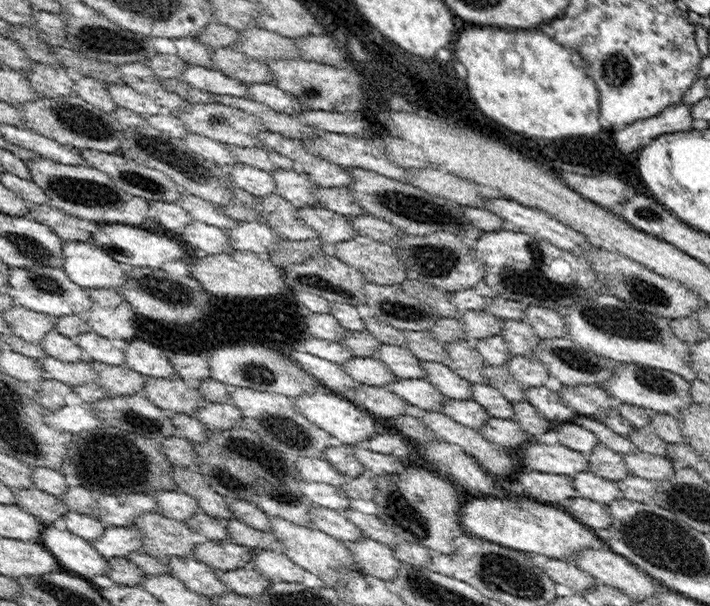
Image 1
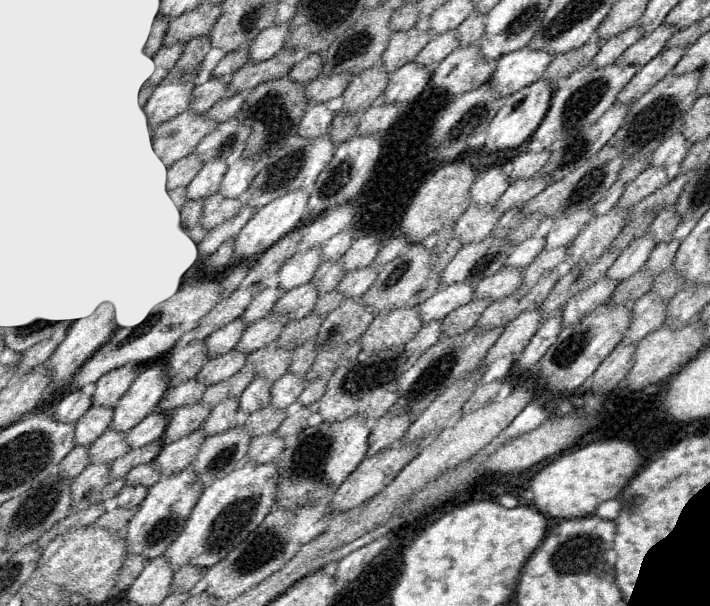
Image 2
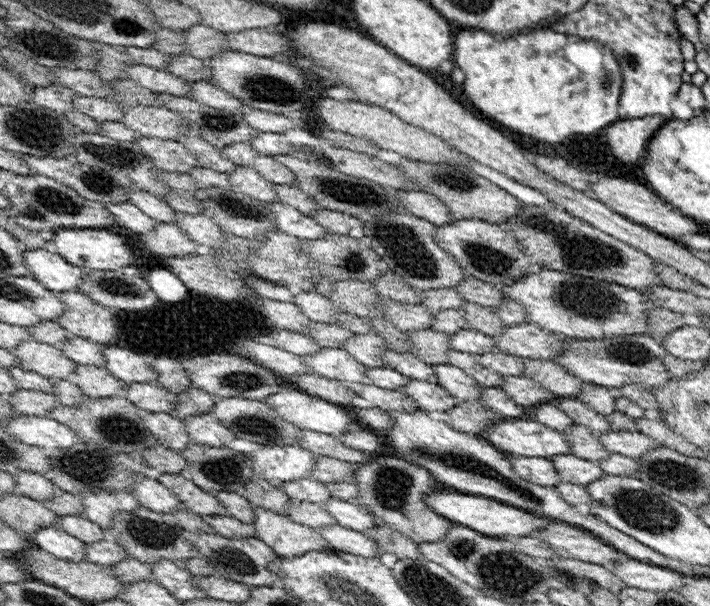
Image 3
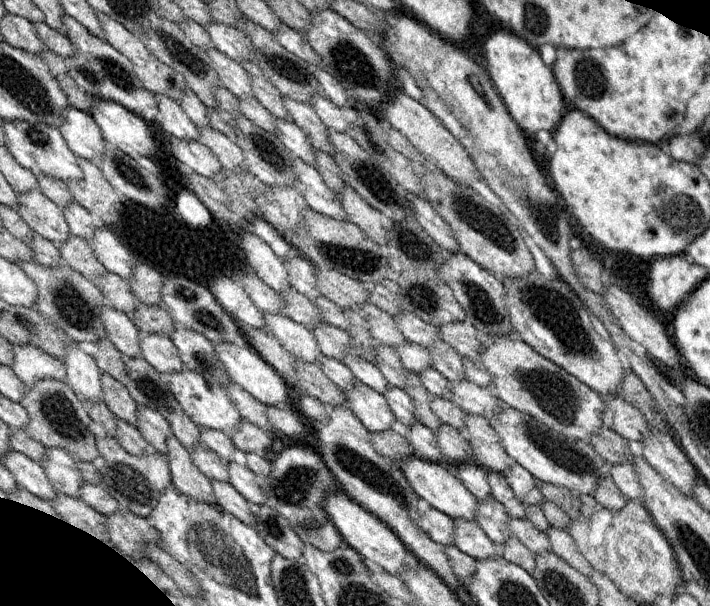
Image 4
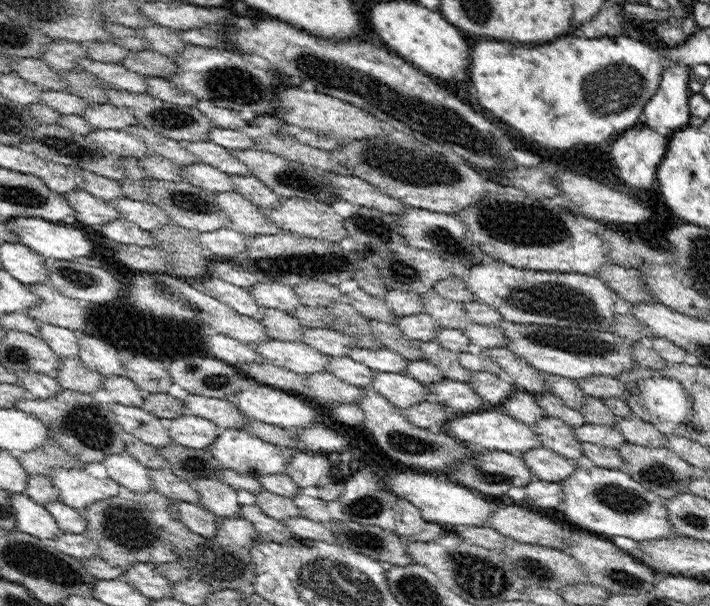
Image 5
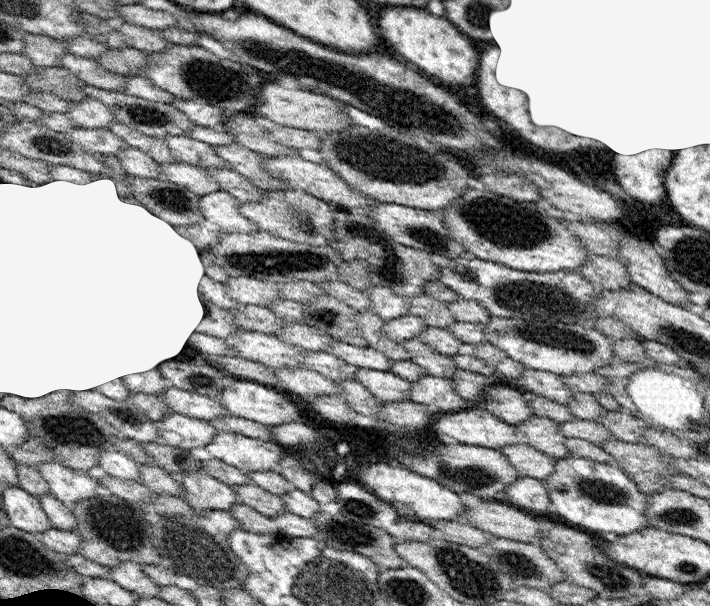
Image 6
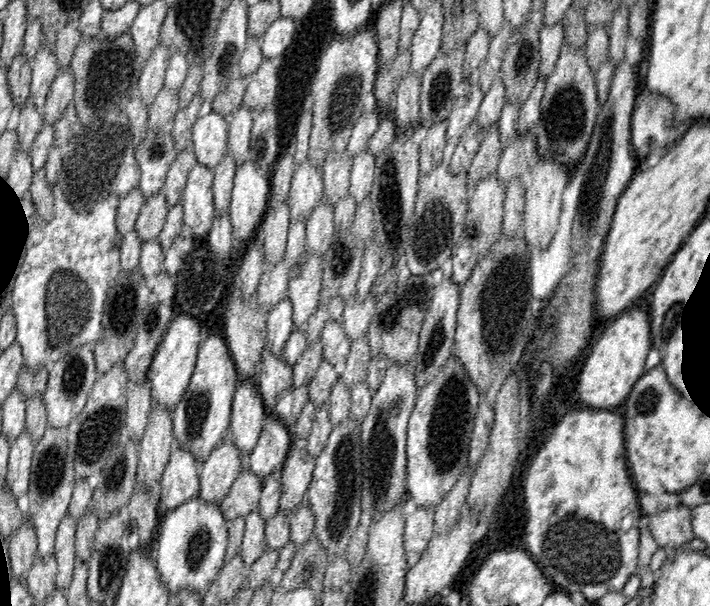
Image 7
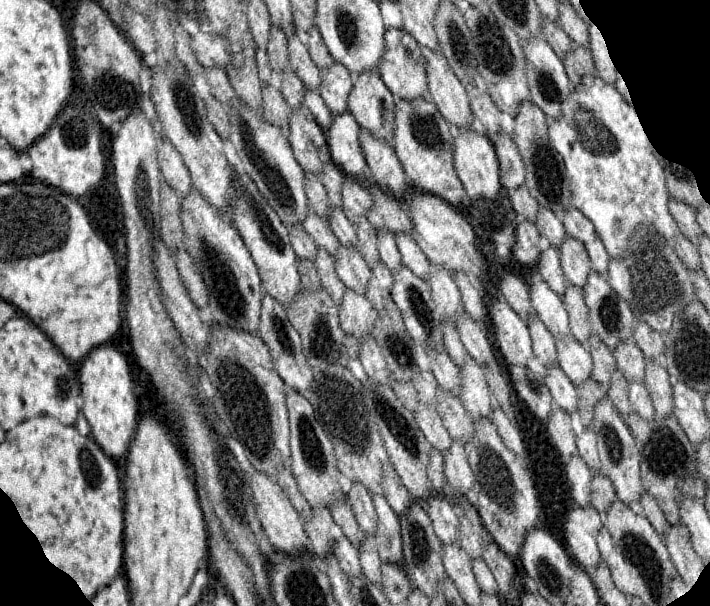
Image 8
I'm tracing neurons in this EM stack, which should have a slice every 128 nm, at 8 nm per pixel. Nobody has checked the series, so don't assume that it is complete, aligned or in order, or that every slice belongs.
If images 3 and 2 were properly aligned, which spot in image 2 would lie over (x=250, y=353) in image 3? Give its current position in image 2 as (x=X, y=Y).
(x=363, y=187)

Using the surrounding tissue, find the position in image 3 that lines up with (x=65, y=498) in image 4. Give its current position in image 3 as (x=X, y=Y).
(x=176, y=603)

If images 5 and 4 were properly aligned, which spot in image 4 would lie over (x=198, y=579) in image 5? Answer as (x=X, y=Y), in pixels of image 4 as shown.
(x=95, y=486)

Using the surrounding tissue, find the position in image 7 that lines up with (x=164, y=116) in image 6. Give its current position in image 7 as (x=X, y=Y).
(x=522, y=94)

